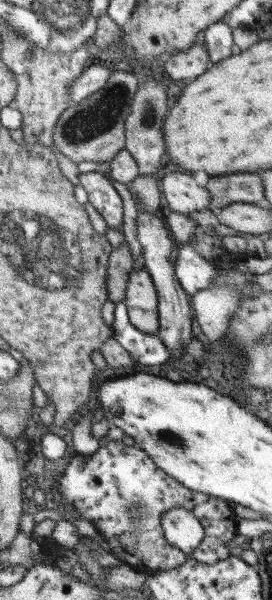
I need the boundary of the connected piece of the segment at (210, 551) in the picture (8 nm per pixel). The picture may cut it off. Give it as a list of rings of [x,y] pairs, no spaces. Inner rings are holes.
[[[117,441],[103,444],[93,455],[79,454],[75,451],[73,455],[69,456],[69,463],[57,482],[58,484],[54,486],[56,490],[61,492],[61,495],[75,508],[75,512],[79,514],[80,518],[88,520],[108,543],[113,562],[125,563],[136,571],[148,574],[178,568],[190,558],[214,564],[232,556],[233,549],[229,547],[229,542],[237,540],[237,520],[235,520],[234,511],[227,506],[227,501],[185,487],[155,463],[151,459],[151,455],[141,446],[127,446],[125,442]],[[171,508],[191,510],[206,530],[203,543],[195,548],[192,554],[173,547],[165,539],[161,520],[162,515]]]

